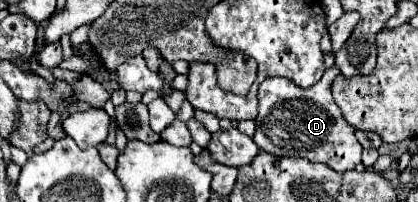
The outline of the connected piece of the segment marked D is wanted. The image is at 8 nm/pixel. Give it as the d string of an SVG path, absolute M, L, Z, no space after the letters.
M337 67L327 69L309 89L301 89L283 77L265 79L259 87L259 115L253 135L257 147L279 157L305 157L325 163L335 171L355 169L361 163L361 143L355 137L355 129L341 117L341 109L331 95L331 85L339 73Z

